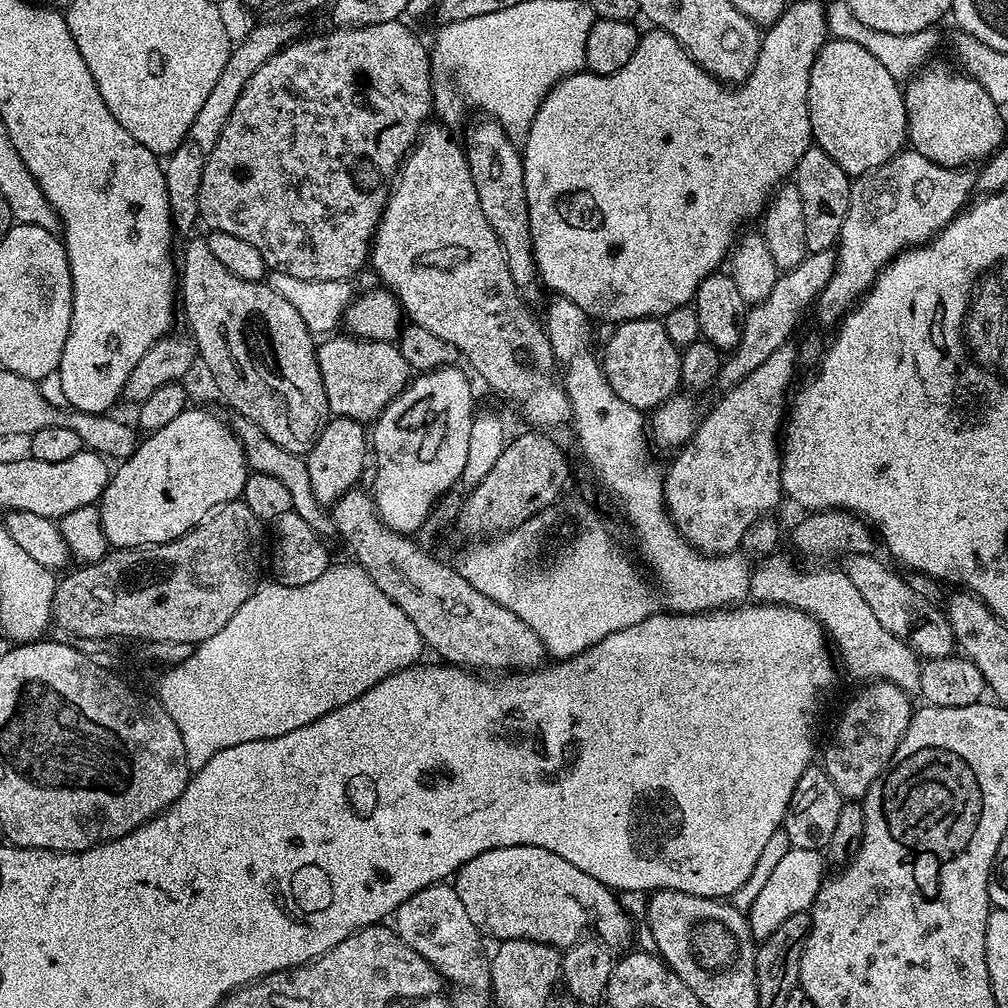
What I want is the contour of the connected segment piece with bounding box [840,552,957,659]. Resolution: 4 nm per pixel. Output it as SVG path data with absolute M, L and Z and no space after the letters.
M853 552L841 559L840 570L861 591L862 598L869 603L878 622L900 640L907 642L917 655L925 659L953 655L957 642L950 629L947 613L937 603L932 603L913 591L903 575L898 572L896 574L877 558L873 553Z

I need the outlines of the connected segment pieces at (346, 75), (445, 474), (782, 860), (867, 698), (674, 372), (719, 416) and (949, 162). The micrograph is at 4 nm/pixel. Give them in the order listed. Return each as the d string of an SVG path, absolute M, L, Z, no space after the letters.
M400 20L378 22L361 28L333 27L331 31L312 36L309 40L297 39L254 70L254 78L250 78L242 94L238 94L238 102L234 102L234 110L230 110L230 118L226 118L226 126L222 126L222 134L208 155L206 170L202 170L202 186L198 190L198 206L200 220L208 223L209 229L234 234L234 238L250 242L250 246L262 254L265 265L273 272L307 280L351 281L352 276L358 275L369 263L372 239L376 236L376 227L380 224L384 203L388 200L388 183L395 177L404 157L411 152L433 115L432 57L426 44Z
M456 366L413 375L408 385L376 417L370 428L374 464L376 460L376 477L372 480L370 491L376 502L376 513L383 524L390 526L390 530L405 534L419 533L420 527L432 513L432 507L461 483L466 468L466 453L470 450L473 419L472 384Z
M792 847L788 852L780 852L777 857L768 872L768 877L764 880L764 885L757 890L752 905L746 908L752 935L760 942L770 934L774 934L774 930L778 930L778 926L782 926L786 918L794 918L794 914L799 912L808 912L821 884L826 879L826 871L824 872L826 860L821 850L802 850Z
M874 680L861 688L864 689L845 706L822 761L830 782L838 786L841 796L848 802L864 797L874 781L892 763L894 750L898 742L902 742L902 734L906 734L914 711L913 697L890 682Z
M659 319L625 320L617 323L614 334L602 345L602 363L606 382L622 402L641 410L655 410L677 395L680 383L681 349L666 334Z
M762 362L760 366L750 374L746 374L746 378L742 378L742 382L738 382L734 387L727 389L723 393L724 397L713 406L707 413L703 413L700 425L696 427L696 434L675 453L676 456L672 460L672 465L666 468L663 473L664 477L664 504L668 508L668 517L676 523L676 529L683 534L688 541L696 547L700 552L706 552L710 556L726 556L735 553L737 549L744 543L744 536L748 533L748 529L753 528L756 521L767 517L768 512L776 503L779 502L780 496L782 500L782 489L780 487L780 458L782 455L782 425L778 422L778 414L786 414L786 401L789 399L790 390L782 390L780 386L785 386L786 378L794 378L788 373L788 370L780 370L778 364L774 362Z
M934 63L920 68L903 89L908 115L907 143L911 151L938 162L938 166L966 168L979 165L1005 143L1001 105L986 94L974 77Z

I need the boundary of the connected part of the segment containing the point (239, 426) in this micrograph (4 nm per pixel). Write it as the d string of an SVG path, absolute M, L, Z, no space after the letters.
M236 414L231 417L230 423L246 454L249 469L262 474L270 474L270 478L278 478L278 482L282 482L282 486L286 486L286 490L290 493L292 511L301 515L306 525L312 527L319 537L335 537L337 531L332 524L331 515L326 511L325 505L320 504L318 498L314 498L314 490L310 486L307 459L301 453L282 450L282 446L278 446L278 442L274 442L274 438L269 438L266 430L262 430L262 426L258 426L258 422L250 422L250 418Z

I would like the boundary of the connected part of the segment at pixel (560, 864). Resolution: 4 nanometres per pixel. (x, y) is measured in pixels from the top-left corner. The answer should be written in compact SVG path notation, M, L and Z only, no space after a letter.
M519 844L486 850L460 867L454 887L458 898L462 898L462 906L466 906L466 914L470 914L470 922L485 937L496 936L497 941L533 940L567 950L587 933L584 932L587 928L593 928L597 932L593 933L609 946L626 943L632 932L632 924L620 905L621 897L613 889L598 882L598 878L590 878L578 866L570 866L566 858L558 858L558 854L550 854L550 850L538 846Z

